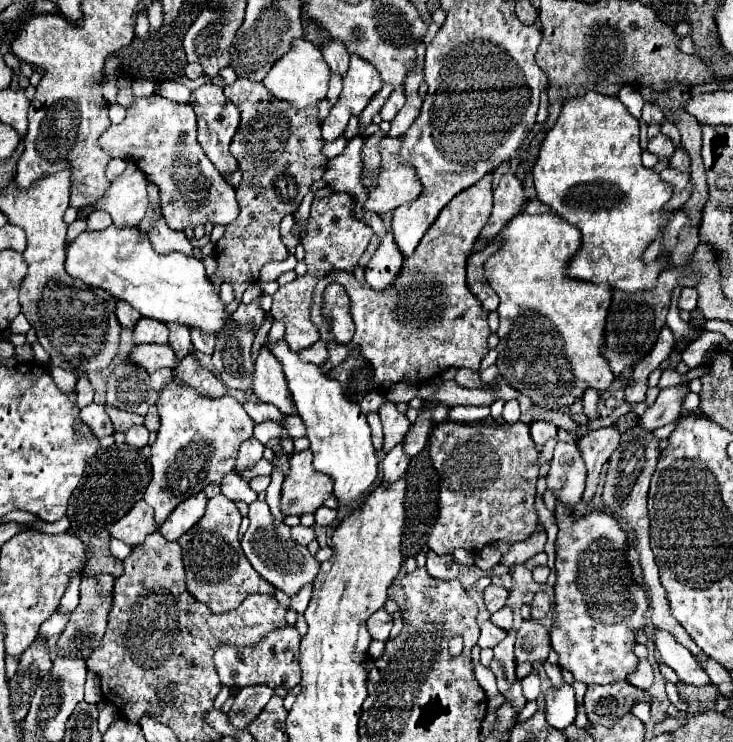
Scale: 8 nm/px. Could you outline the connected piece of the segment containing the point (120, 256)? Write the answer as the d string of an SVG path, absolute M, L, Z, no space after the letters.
M110 226L100 232L82 232L66 248L66 272L92 288L110 292L116 300L128 302L142 316L158 322L176 322L218 336L230 328L230 314L216 288L206 276L202 260L180 252L154 252L140 228Z

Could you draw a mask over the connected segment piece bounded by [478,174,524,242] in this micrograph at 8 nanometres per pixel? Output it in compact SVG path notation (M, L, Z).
M504 174L498 188L494 190L494 208L490 220L482 228L478 240L490 242L506 226L506 222L520 212L522 202L524 202L522 182L514 174Z

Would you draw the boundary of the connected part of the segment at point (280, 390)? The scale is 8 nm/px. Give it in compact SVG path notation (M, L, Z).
M262 348L256 358L254 394L260 398L260 402L274 404L282 414L294 414L292 396L288 392L282 366L266 348Z

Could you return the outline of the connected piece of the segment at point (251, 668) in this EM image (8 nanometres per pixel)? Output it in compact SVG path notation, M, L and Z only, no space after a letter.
M286 626L280 630L272 630L260 644L256 646L222 646L216 650L214 662L222 684L230 688L244 688L252 684L264 684L270 688L284 688L290 690L300 682L300 664L298 664L298 650L300 636L294 626Z

